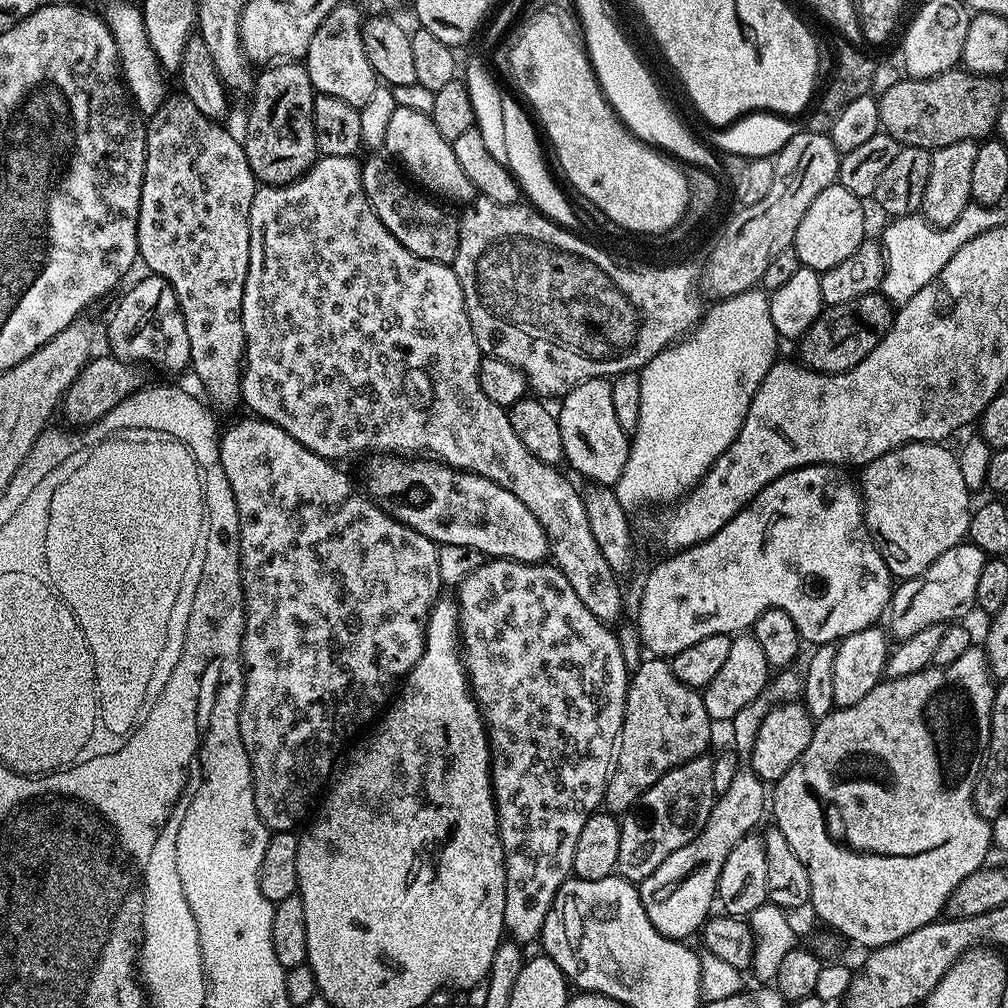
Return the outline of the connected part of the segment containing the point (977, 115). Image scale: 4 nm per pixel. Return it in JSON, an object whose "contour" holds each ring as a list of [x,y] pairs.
{"contour":[[[967,70],[944,72],[928,80],[901,78],[879,97],[883,131],[892,133],[901,145],[929,150],[935,149],[945,136],[947,142],[983,141],[993,135],[1000,108],[1006,103],[1006,96],[997,80]]]}

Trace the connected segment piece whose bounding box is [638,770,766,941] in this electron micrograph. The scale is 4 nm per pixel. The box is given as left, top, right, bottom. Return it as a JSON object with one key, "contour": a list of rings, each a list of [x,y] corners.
{"contour":[[[741,770],[734,774],[730,790],[715,797],[708,821],[700,833],[686,846],[674,850],[654,874],[639,881],[638,887],[646,918],[669,940],[683,941],[691,932],[699,933],[705,920],[709,919],[716,900],[716,883],[722,874],[722,866],[734,850],[734,846],[743,836],[749,835],[760,819],[766,816],[765,781],[751,770]]]}

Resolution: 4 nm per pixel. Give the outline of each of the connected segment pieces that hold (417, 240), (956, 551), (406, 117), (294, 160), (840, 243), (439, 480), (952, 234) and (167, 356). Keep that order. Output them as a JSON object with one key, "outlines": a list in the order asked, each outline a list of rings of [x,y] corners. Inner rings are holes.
{"outlines":[[[[380,154],[369,156],[372,157],[368,161],[365,159],[362,164],[362,186],[382,226],[386,226],[386,230],[390,230],[390,234],[394,234],[394,238],[398,238],[398,242],[406,246],[406,250],[418,254],[418,258],[426,258],[449,266],[455,265],[460,241],[459,219],[455,215],[452,217],[450,213],[443,212],[435,199],[429,198],[423,191],[413,187],[391,159]]],[[[971,542],[956,544],[942,558],[909,580],[900,580],[895,585],[891,601],[886,609],[887,627],[897,636],[897,641],[903,641],[918,630],[926,630],[926,626],[935,624],[944,626],[949,622],[959,621],[968,611],[976,608],[976,590],[978,588],[978,574],[986,554]],[[948,620],[948,621],[947,621]]],[[[396,108],[386,129],[383,151],[393,161],[398,162],[399,167],[425,193],[431,194],[441,201],[453,200],[454,203],[460,204],[459,206],[467,206],[478,195],[474,182],[470,182],[470,178],[466,178],[466,170],[462,170],[458,158],[454,158],[451,140],[442,138],[442,134],[438,134],[438,126],[434,126],[429,113]]],[[[276,62],[265,67],[256,80],[248,125],[242,143],[250,162],[250,170],[264,186],[290,184],[300,179],[318,159],[314,130],[314,102],[316,96],[308,69],[300,62]]],[[[838,182],[822,190],[822,194],[818,194],[814,202],[810,202],[810,210],[806,210],[806,214],[802,214],[802,222],[798,222],[794,241],[803,267],[822,273],[846,262],[846,258],[850,258],[850,254],[858,250],[858,246],[866,238],[864,208],[860,204],[863,204],[861,197],[850,194],[850,190],[846,190]]],[[[384,454],[368,468],[368,477],[364,484],[367,495],[373,504],[383,508],[388,515],[401,520],[415,532],[421,532],[426,538],[436,541],[437,545],[453,544],[478,550],[485,557],[501,560],[522,560],[527,564],[541,563],[549,555],[548,539],[534,514],[510,494],[498,482],[480,476],[476,472],[464,472],[453,468],[439,458],[409,458],[404,454]]],[[[970,206],[966,210],[962,210],[960,217],[945,228],[938,228],[929,224],[920,214],[889,219],[887,221],[888,225],[884,228],[884,236],[882,235],[884,277],[880,283],[879,291],[883,292],[892,301],[893,305],[899,306],[910,302],[910,298],[914,298],[914,294],[918,294],[918,290],[922,290],[922,286],[926,286],[931,280],[934,280],[942,270],[942,266],[946,266],[946,262],[950,262],[950,258],[954,258],[954,254],[958,254],[958,250],[962,246],[966,246],[966,242],[970,242],[970,238],[974,238],[978,233],[984,231],[986,227],[984,212],[983,207]]],[[[145,275],[145,280],[140,280],[120,301],[108,320],[108,344],[111,355],[122,360],[137,362],[136,360],[153,360],[166,368],[185,369],[190,362],[190,338],[186,338],[186,322],[182,318],[182,310],[170,282],[161,276]]]]}

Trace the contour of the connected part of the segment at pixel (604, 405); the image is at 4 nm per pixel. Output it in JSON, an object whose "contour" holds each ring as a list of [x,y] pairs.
{"contour":[[[597,378],[576,384],[559,401],[558,419],[562,430],[564,460],[576,472],[589,476],[601,486],[615,486],[628,457],[629,433],[618,426],[614,402],[610,395],[611,379]]]}

